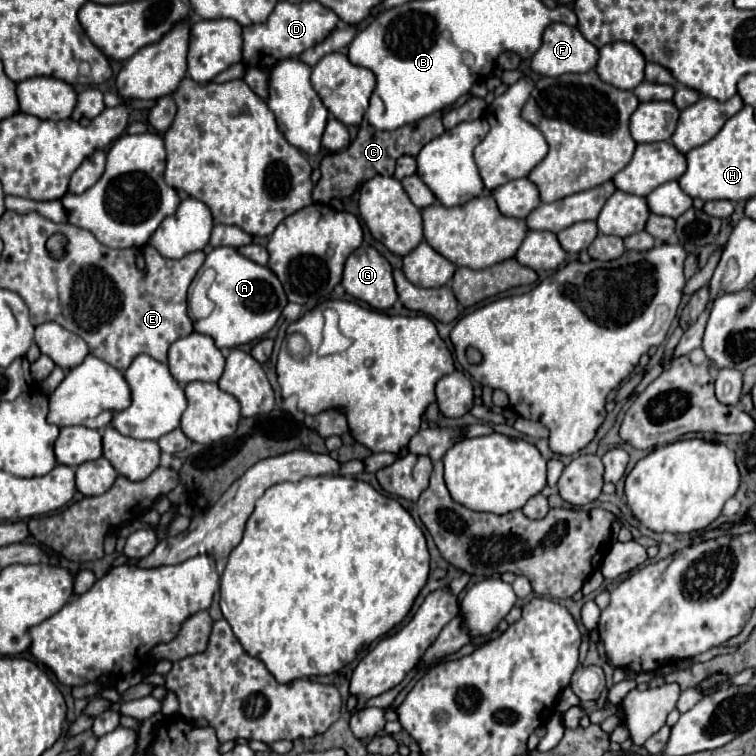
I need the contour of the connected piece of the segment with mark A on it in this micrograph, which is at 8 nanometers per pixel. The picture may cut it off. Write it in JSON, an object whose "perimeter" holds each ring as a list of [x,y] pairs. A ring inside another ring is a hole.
{"perimeter":[[[214,248],[199,271],[206,267],[216,270],[216,278],[208,288],[208,298],[216,308],[208,318],[194,322],[194,331],[214,338],[218,348],[234,348],[258,340],[274,328],[288,300],[282,284],[270,268],[248,260],[236,248]]]}

